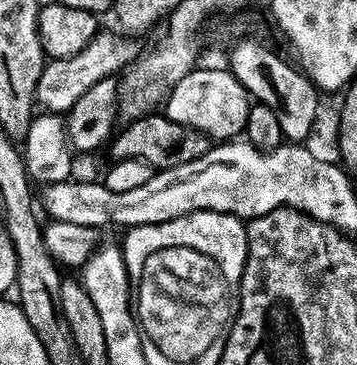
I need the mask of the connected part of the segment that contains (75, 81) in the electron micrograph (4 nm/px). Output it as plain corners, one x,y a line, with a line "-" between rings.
100,31
94,36
92,43
88,43
88,47
84,47
84,51
80,51
68,59
47,60
40,75
40,83
36,87
37,104
45,112
55,115
65,114
81,99
84,91
96,87
96,83
100,83
106,77
121,74
135,61
140,52
140,46
134,42
137,40
133,36
123,35
118,31
113,32

